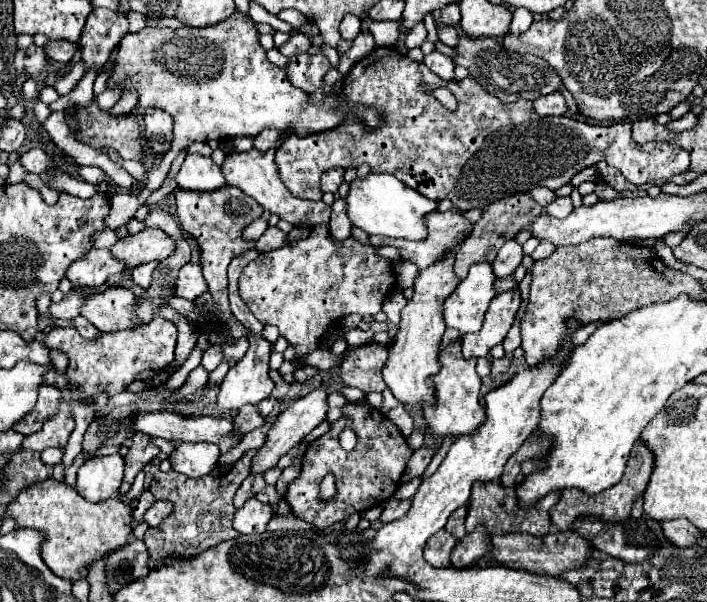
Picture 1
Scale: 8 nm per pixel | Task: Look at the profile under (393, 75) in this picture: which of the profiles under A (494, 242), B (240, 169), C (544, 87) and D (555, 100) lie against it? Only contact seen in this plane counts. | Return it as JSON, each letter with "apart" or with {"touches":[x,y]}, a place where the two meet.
{"A":{"touches":[506,197]},"B":{"touches":[285,184]},"C":{"touches":[495,95]},"D":{"touches":[546,115]}}

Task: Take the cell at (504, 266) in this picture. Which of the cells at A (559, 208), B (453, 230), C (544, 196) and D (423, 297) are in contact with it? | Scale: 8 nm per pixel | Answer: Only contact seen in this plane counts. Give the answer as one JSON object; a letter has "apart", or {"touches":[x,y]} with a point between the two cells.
{"A":"apart","B":"apart","C":"apart","D":"apart"}

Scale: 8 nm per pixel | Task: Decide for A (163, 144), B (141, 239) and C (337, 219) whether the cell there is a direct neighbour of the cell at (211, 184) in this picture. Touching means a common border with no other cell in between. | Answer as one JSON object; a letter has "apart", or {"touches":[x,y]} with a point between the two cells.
{"A":"apart","B":"apart","C":"apart"}

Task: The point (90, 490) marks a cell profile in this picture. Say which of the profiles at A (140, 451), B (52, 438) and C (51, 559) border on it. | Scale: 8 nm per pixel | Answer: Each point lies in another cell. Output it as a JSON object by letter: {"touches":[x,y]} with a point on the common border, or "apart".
{"A":{"touches":[124,471]},"B":"apart","C":{"touches":[92,501]}}

